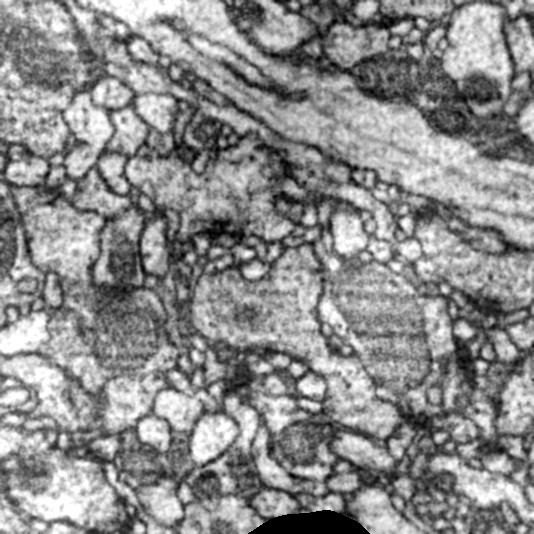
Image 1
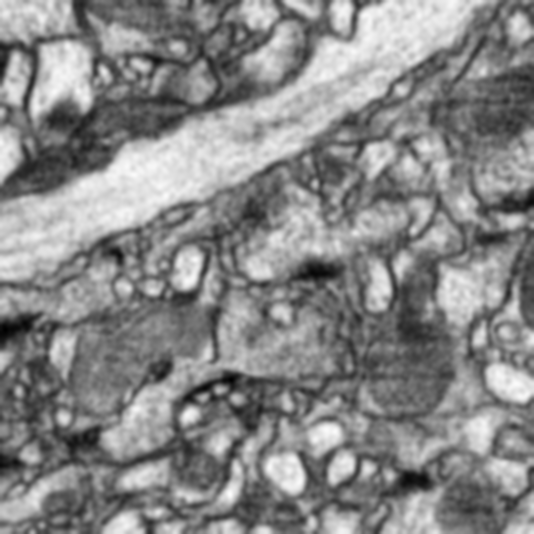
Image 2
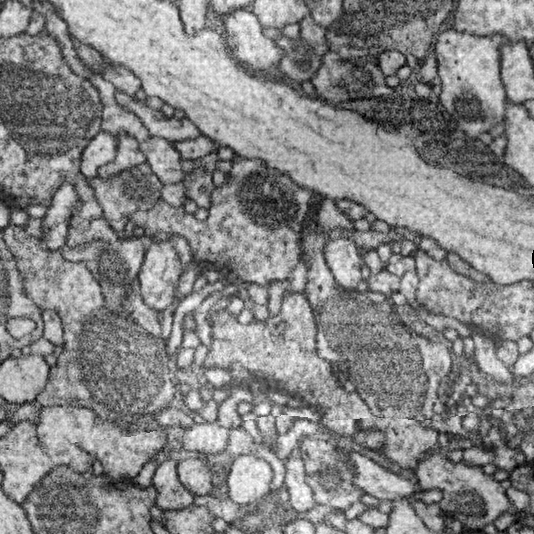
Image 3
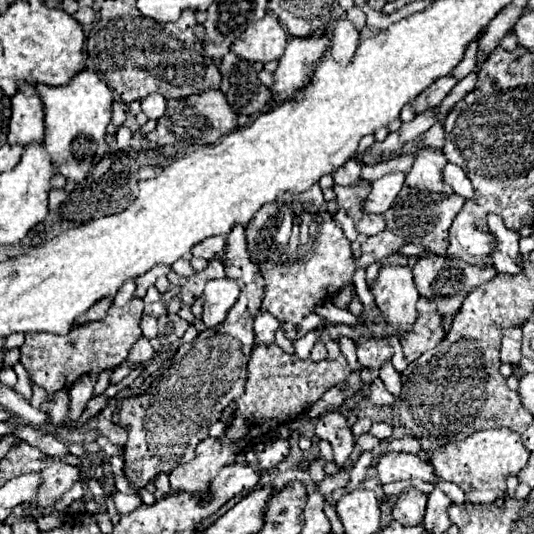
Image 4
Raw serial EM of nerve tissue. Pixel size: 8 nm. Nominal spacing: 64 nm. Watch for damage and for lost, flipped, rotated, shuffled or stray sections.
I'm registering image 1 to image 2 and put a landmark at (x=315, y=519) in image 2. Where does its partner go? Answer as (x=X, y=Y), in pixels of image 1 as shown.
(x=180, y=488)

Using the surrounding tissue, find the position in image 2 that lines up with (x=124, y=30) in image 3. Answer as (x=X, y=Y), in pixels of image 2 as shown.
(x=408, y=34)

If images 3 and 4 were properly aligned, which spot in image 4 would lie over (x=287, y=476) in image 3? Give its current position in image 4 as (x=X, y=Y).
(x=320, y=512)

